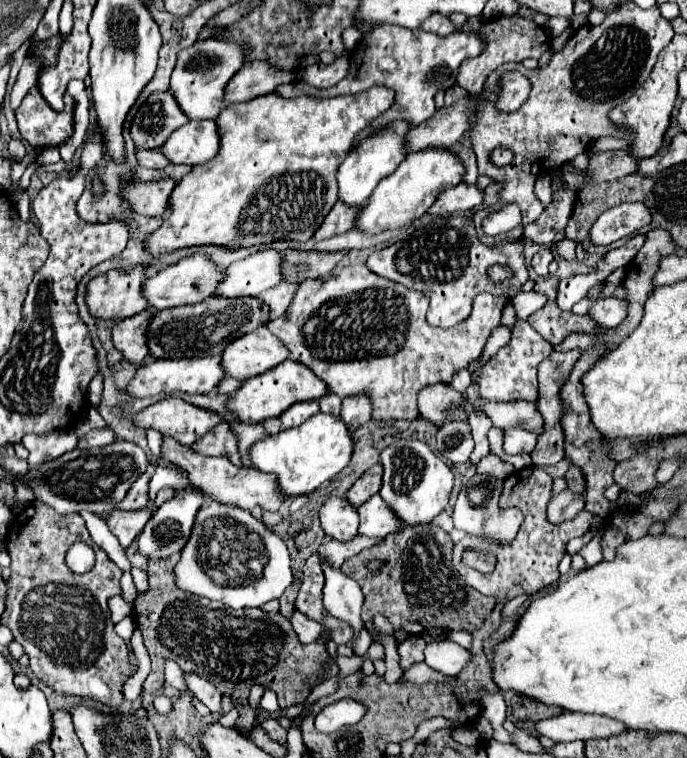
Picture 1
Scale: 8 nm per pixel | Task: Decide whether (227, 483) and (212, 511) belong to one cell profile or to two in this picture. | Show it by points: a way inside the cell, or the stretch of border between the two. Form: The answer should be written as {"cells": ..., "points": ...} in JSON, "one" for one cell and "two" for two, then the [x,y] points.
{"cells":"two","points":[[205,497],[210,497],[211,499],[213,499],[213,501],[221,502],[222,504],[231,504],[234,506],[239,506],[244,510],[251,511]]}

